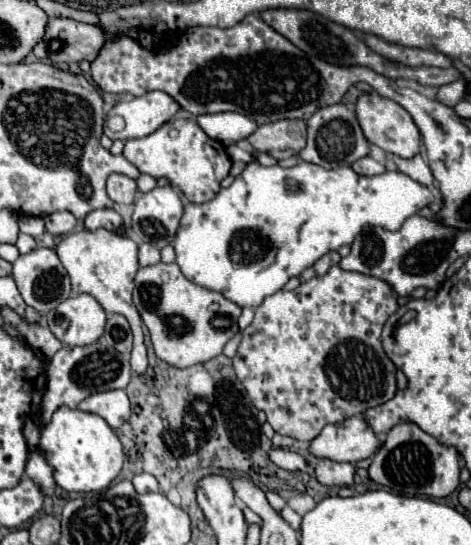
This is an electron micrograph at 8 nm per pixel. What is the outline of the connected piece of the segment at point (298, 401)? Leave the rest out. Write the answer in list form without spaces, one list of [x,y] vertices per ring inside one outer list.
[[[336,264],[324,276],[300,284],[296,290],[278,290],[264,298],[256,308],[252,324],[242,332],[242,342],[232,358],[236,376],[244,382],[252,404],[266,414],[268,424],[278,434],[312,442],[326,424],[360,416],[366,408],[380,406],[396,396],[396,366],[380,342],[382,328],[396,310],[398,296],[388,282],[342,270]]]

